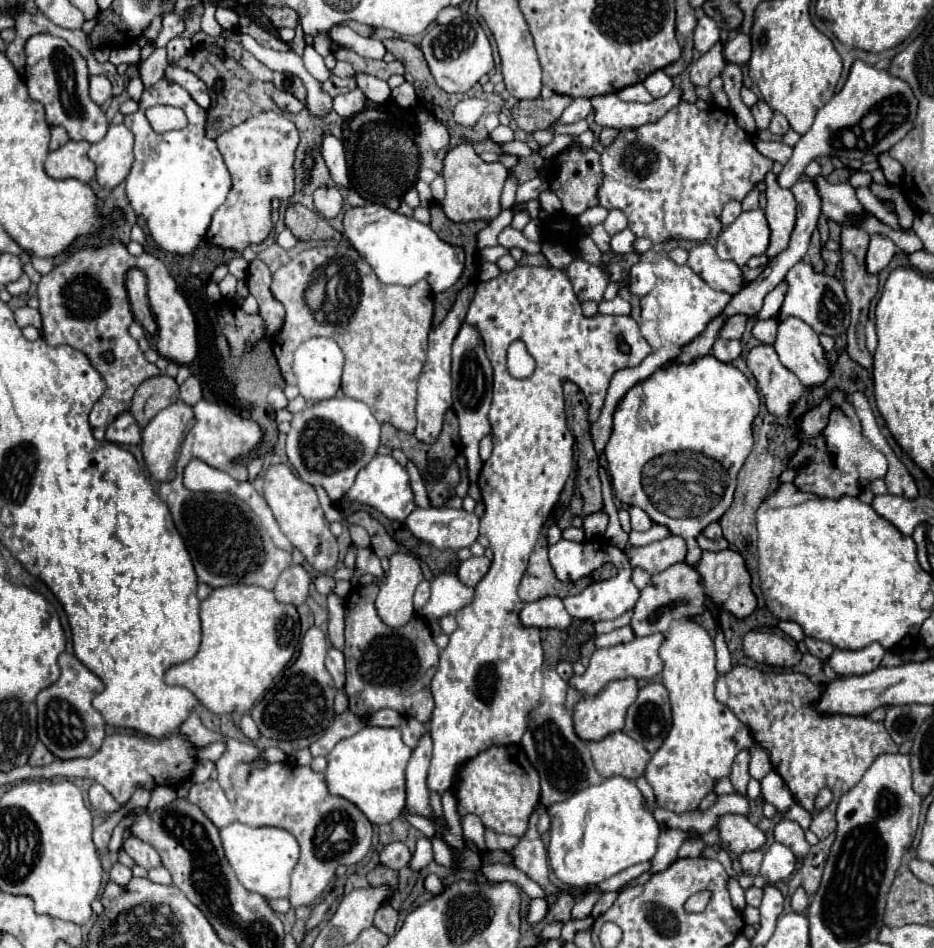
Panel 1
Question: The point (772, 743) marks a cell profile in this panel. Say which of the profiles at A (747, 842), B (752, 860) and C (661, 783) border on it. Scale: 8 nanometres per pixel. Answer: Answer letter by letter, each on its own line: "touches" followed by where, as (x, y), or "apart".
A: apart
B: apart
C: touches (732, 711)

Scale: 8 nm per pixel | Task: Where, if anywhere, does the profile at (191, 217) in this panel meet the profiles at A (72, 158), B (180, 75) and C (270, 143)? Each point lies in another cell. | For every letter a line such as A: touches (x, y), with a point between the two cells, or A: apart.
A: apart
B: touches (186, 91)
C: touches (228, 192)

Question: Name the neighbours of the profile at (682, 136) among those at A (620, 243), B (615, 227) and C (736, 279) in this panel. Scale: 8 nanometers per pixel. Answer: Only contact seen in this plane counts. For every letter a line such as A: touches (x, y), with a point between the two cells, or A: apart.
A: touches (632, 232)
B: touches (622, 213)
C: touches (705, 241)

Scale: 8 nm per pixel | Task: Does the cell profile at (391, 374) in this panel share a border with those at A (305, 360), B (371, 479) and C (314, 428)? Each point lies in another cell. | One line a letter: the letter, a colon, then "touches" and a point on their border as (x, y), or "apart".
A: touches (313, 337)
B: apart
C: touches (360, 401)

